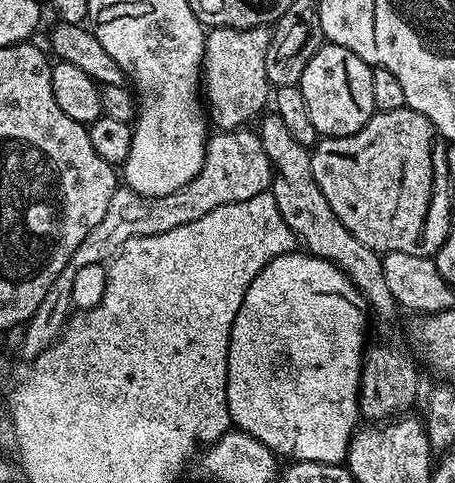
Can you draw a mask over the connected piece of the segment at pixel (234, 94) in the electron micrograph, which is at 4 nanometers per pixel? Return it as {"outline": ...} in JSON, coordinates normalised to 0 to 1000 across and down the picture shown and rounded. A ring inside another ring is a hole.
{"outline":[[[591,56],[466,58],[455,64],[440,182],[448,199],[453,190],[453,215],[462,222],[462,248],[473,257],[473,267],[530,267],[587,222],[598,199],[598,176],[589,145],[580,145],[580,120],[589,120],[593,70]]]}

